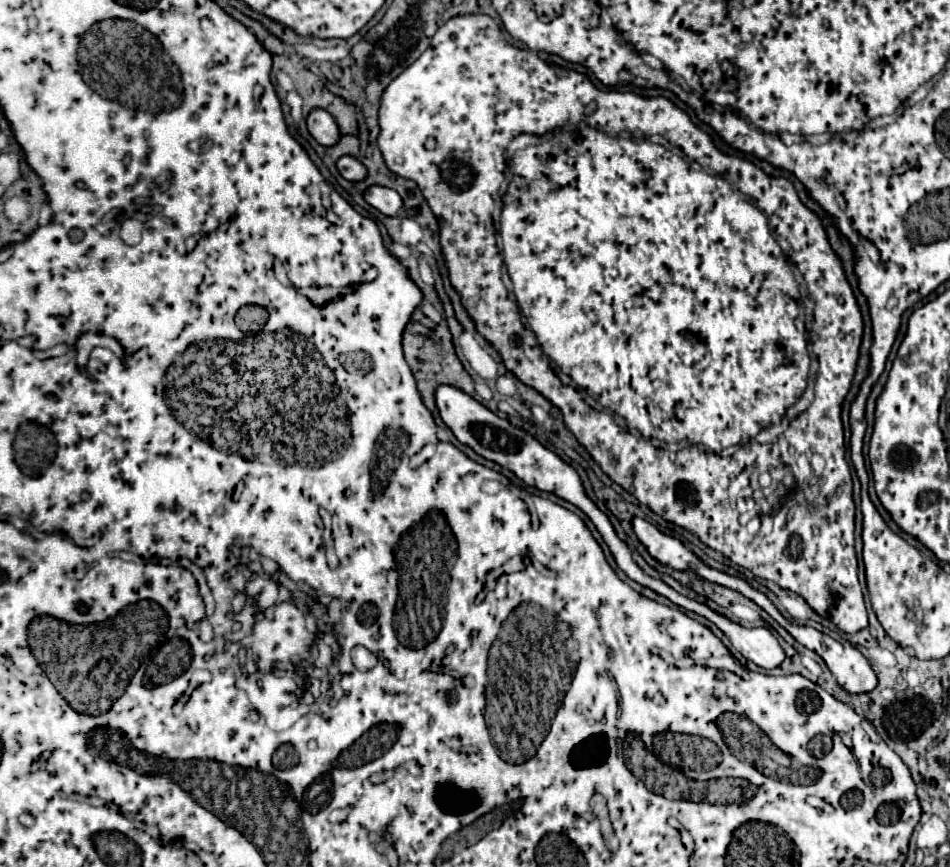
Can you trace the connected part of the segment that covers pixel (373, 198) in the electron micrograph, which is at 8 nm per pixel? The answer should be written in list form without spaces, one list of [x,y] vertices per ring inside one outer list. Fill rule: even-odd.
[[[372,185],[366,189],[364,193],[364,199],[376,207],[378,211],[382,211],[384,215],[398,215],[398,211],[402,209],[402,197],[394,191],[394,189],[388,189],[388,187],[382,187],[382,185]]]

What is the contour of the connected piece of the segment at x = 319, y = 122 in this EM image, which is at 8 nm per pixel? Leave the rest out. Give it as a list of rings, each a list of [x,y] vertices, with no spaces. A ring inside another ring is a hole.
[[[314,109],[308,115],[308,131],[324,147],[336,145],[340,139],[340,129],[336,119],[324,109]]]

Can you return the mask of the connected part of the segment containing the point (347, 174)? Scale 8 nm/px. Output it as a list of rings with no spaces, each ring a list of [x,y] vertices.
[[[344,155],[344,157],[338,159],[338,171],[348,181],[362,181],[366,177],[366,173],[368,173],[366,167],[358,159],[354,159],[350,155]]]

